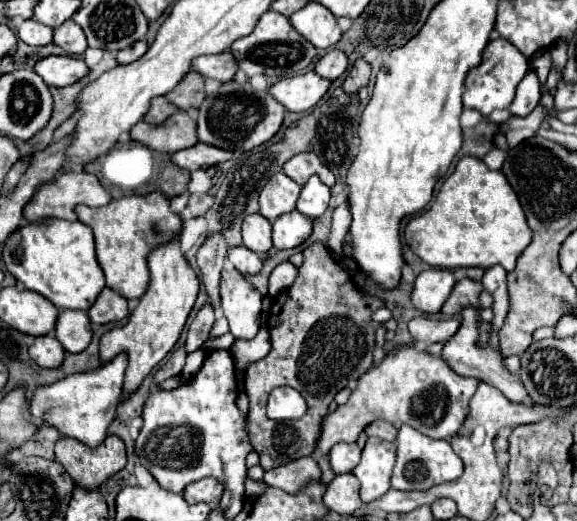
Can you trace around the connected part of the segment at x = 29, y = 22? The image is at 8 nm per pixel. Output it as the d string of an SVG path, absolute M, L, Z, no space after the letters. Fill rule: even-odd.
M25 19L19 25L19 39L25 41L27 45L31 45L31 47L41 47L41 45L51 43L53 29L47 27L47 25L41 25L35 19Z

